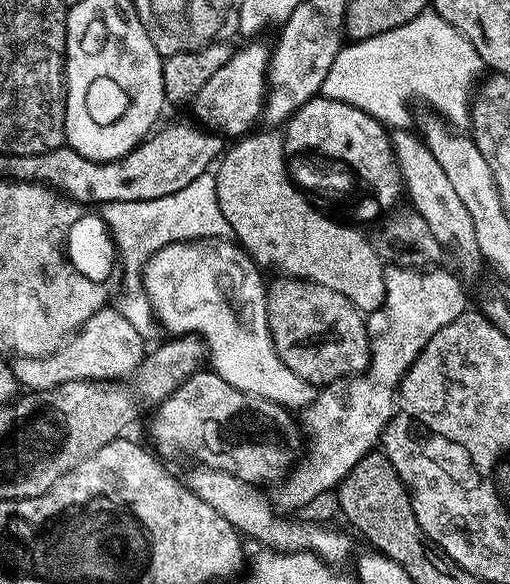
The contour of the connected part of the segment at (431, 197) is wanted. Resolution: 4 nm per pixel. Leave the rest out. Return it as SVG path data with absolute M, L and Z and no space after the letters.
M397 128L391 134L393 155L401 173L401 185L407 195L407 202L409 198L408 205L419 216L423 216L427 228L431 228L435 240L439 240L442 248L448 253L450 250L457 257L462 270L460 273L477 274L483 267L483 259L479 252L479 240L475 236L475 224L471 224L471 216L467 213L463 200L459 200L455 188L451 188L447 172L443 172L439 160L431 156L431 148L427 148L425 139L414 131L413 135L411 131L409 128Z

